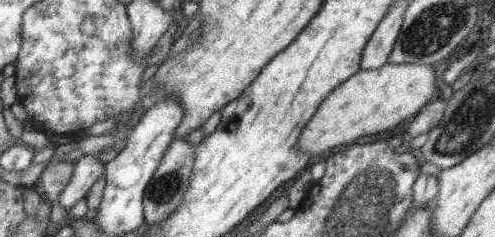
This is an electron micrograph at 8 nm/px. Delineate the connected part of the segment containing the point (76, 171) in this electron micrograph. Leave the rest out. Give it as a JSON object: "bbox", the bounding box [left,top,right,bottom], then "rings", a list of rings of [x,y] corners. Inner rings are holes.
{"bbox":[59,153,104,210],"rings":[[[84,153],[74,165],[69,183],[59,193],[59,205],[65,210],[71,209],[89,191],[92,183],[104,175],[103,167],[97,155]]]}

